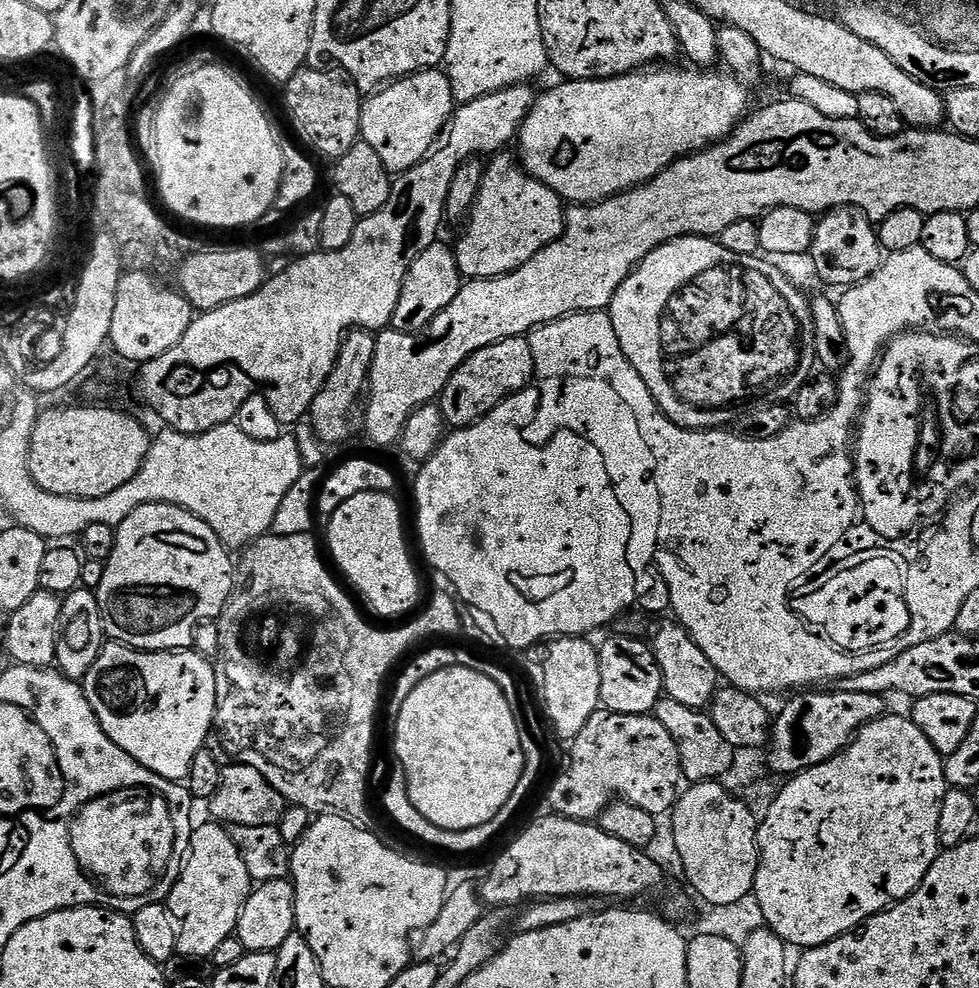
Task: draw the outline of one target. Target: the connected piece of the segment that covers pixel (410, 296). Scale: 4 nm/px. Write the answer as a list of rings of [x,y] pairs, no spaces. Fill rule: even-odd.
[[[437,242],[426,246],[418,258],[410,266],[406,274],[406,282],[402,282],[402,294],[398,294],[398,306],[394,306],[391,331],[394,332],[421,332],[454,298],[458,298],[458,290],[462,283],[460,267],[456,261],[456,253],[443,242]]]

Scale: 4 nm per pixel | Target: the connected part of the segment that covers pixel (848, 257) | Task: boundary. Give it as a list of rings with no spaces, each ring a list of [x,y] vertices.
[[[834,208],[816,220],[816,234],[810,259],[816,272],[828,284],[841,284],[847,290],[853,284],[861,284],[874,270],[878,270],[885,258],[880,245],[878,228],[860,208]]]

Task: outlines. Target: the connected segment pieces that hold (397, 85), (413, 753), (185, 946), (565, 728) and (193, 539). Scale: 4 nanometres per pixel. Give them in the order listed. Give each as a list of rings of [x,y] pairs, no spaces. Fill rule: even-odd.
[[[425,70],[401,76],[364,100],[360,140],[382,158],[382,166],[386,166],[388,173],[399,174],[422,162],[437,147],[453,111],[452,87],[443,71]]]
[[[467,666],[443,668],[418,685],[410,698],[399,704],[397,712],[400,713],[396,716],[396,756],[406,774],[414,810],[447,832],[465,832],[490,822],[514,794],[524,769],[518,722],[498,682]]]
[[[216,822],[207,823],[193,831],[184,870],[176,877],[176,884],[166,901],[166,907],[176,921],[177,953],[193,958],[211,958],[214,950],[218,950],[218,945],[233,936],[238,918],[242,914],[242,906],[246,906],[246,898],[254,887],[254,881],[246,870],[246,862],[242,862],[242,854],[238,846],[234,846],[228,828]]]
[[[558,636],[551,640],[545,640],[543,644],[536,645],[536,647],[531,649],[531,652],[530,652],[530,656],[532,656],[532,680],[534,683],[536,683],[536,688],[538,691],[540,691],[541,698],[544,699],[544,708],[546,711],[548,711],[548,720],[549,721],[547,720],[547,723],[550,725],[550,728],[551,728],[550,723],[552,723],[553,730],[556,731],[557,734],[560,735],[561,738],[565,740],[565,742],[571,742],[571,741],[575,740],[575,738],[578,734],[582,734],[582,728],[584,726],[586,726],[586,722],[590,722],[590,718],[592,717],[592,715],[595,714],[598,711],[598,709],[601,707],[600,687],[602,686],[602,674],[600,673],[600,654],[599,654],[597,645],[595,643],[592,645],[590,641],[591,641],[591,639],[588,639],[588,638],[585,638],[582,636]]]
[[[173,504],[138,506],[116,529],[116,545],[104,566],[102,582],[95,589],[102,610],[104,634],[109,641],[139,648],[141,652],[175,652],[193,647],[196,627],[215,621],[236,587],[237,565],[233,553],[194,514]]]

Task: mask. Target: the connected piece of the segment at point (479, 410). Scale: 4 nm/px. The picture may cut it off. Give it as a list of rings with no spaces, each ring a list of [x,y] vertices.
[[[525,337],[506,338],[478,350],[469,360],[462,362],[462,366],[458,366],[438,397],[445,425],[458,429],[475,424],[477,420],[490,414],[490,410],[494,410],[506,397],[532,384],[535,371],[534,358]]]

